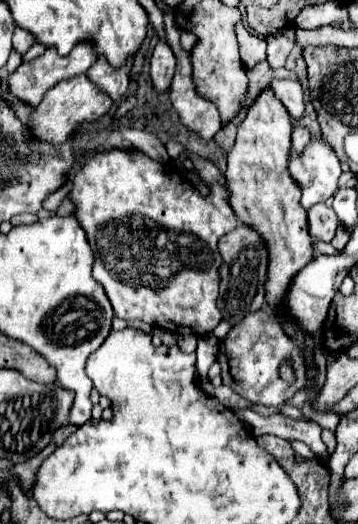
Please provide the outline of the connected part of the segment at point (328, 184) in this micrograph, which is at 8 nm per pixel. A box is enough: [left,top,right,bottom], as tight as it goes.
[289,140,341,210]

